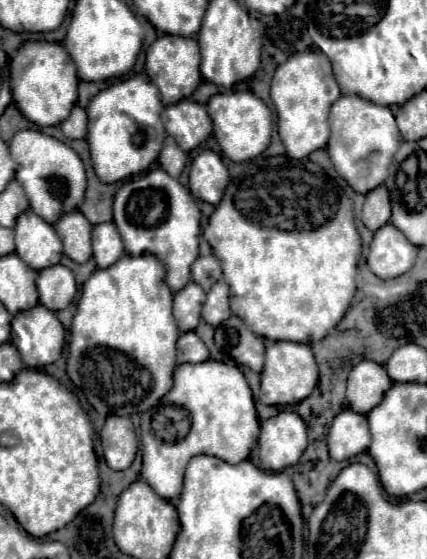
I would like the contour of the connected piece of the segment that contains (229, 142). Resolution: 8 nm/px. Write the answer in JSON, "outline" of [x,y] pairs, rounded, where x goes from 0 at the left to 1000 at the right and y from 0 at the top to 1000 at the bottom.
{"outline":[[[560,163],[541,170],[527,170],[527,166],[499,170],[485,184],[485,199],[499,216],[499,242],[513,252],[522,277],[536,281],[541,288],[569,292],[611,277],[625,267],[635,252],[635,234],[639,234],[639,202],[588,163]]]}

